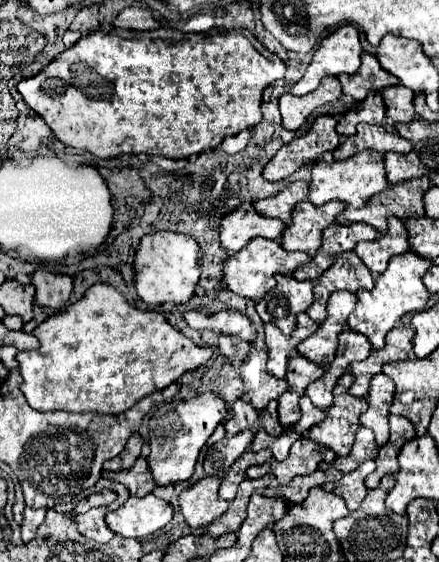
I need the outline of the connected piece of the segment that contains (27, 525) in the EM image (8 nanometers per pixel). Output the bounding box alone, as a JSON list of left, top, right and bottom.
[21,509,47,543]

